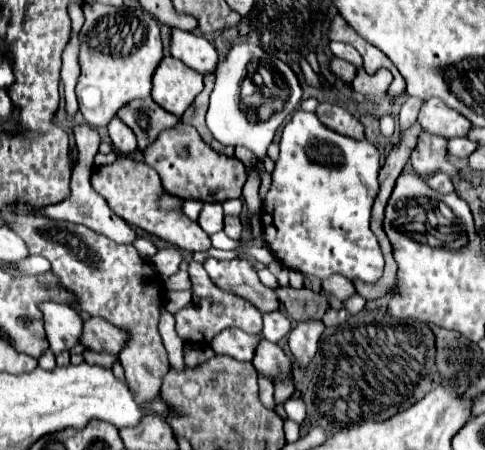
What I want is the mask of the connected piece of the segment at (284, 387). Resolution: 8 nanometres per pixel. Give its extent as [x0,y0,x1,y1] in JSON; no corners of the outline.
[274,378,294,404]

